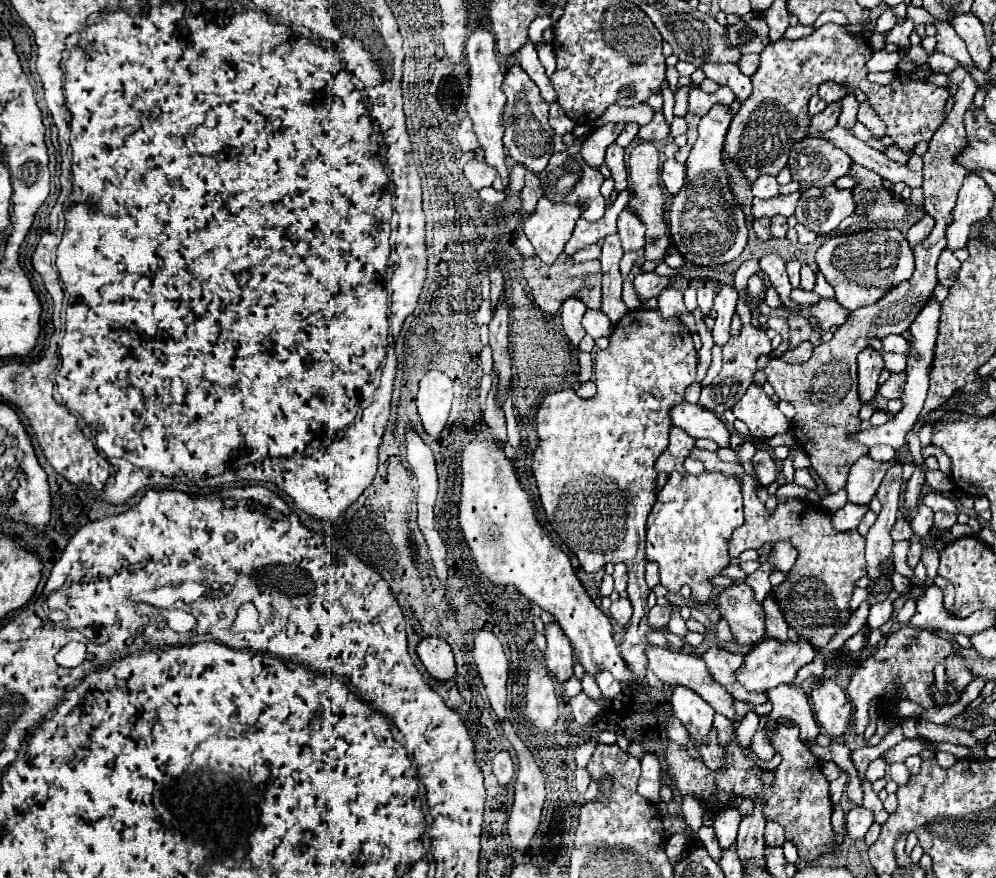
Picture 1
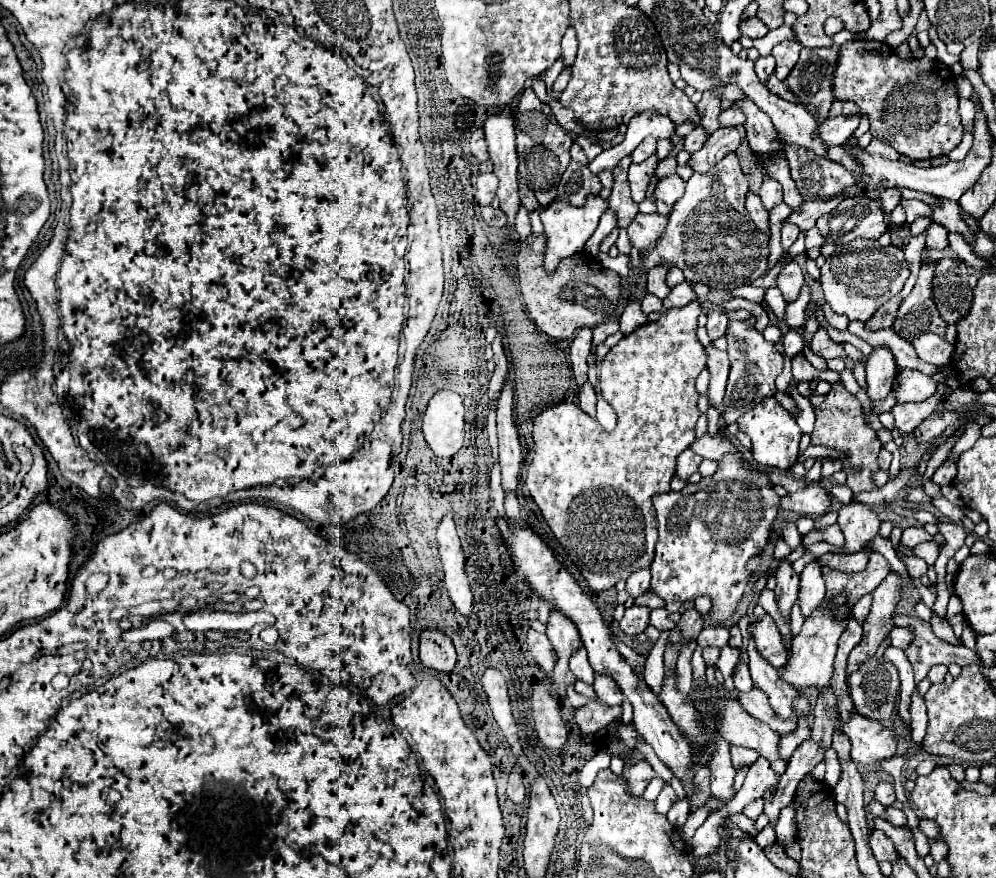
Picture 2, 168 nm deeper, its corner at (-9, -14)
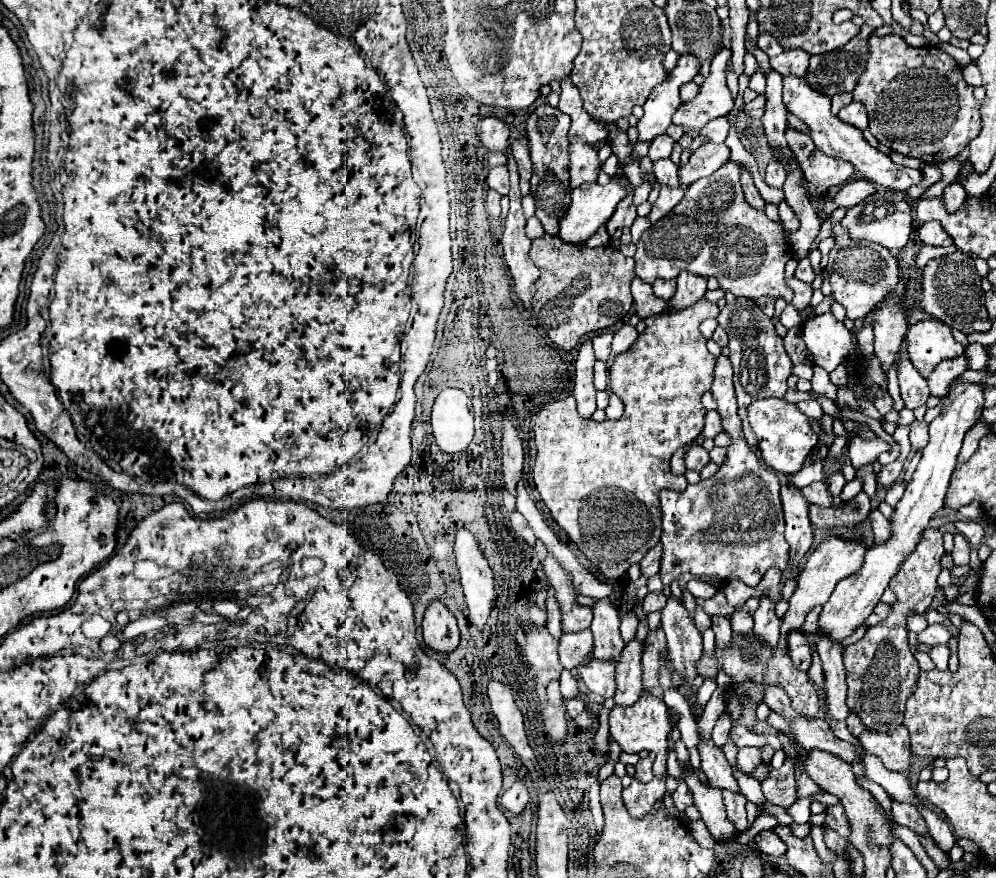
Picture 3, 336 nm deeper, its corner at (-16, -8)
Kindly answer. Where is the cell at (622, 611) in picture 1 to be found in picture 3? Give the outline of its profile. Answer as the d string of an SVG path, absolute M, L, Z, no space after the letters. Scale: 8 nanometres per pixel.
M650 592L646 598L644 598L644 612L650 614L650 612L660 612L664 608L664 602L666 602L666 596L664 592Z

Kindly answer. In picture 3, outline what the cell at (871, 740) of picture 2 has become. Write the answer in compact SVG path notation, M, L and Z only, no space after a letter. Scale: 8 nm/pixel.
M900 726L892 734L872 734L872 732L864 730L860 734L860 744L870 754L878 756L882 760L882 764L892 772L910 770L910 766L912 766L910 738L908 738L908 730L904 726Z

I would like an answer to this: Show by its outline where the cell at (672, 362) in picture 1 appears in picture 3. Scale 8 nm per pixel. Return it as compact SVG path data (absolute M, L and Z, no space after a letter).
M700 300L684 310L666 312L646 318L646 332L634 342L628 352L614 358L610 366L610 388L624 402L624 416L620 420L584 422L576 412L572 396L546 404L534 418L536 462L532 478L552 518L570 540L586 554L586 558L608 578L620 580L632 562L640 562L644 554L660 540L660 490L668 488L682 492L688 482L684 476L676 476L670 470L672 454L690 444L702 434L706 410L700 402L702 394L710 390L714 380L716 358L708 352L706 340L698 326L706 318L718 316L718 306L708 300Z

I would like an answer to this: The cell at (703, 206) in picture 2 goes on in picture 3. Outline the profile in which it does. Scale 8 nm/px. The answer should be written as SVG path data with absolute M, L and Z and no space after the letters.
M726 162L712 176L708 176L700 182L694 182L686 190L686 196L676 206L676 210L672 210L672 214L666 214L660 222L652 224L640 236L640 240L636 244L638 250L634 254L634 260L636 260L634 272L646 284L654 284L656 278L670 280L670 278L676 278L676 274L680 270L688 270L688 272L694 272L694 274L700 274L706 278L708 276L718 278L720 288L730 290L736 298L740 298L740 296L748 298L748 300L758 300L760 296L784 298L787 307L780 315L780 322L787 329L798 327L802 324L802 320L799 312L792 305L794 292L786 286L786 276L784 276L784 268L786 268L786 262L792 258L792 252L784 240L782 226L774 220L768 220L766 214L748 206L738 178L740 178L740 164Z

